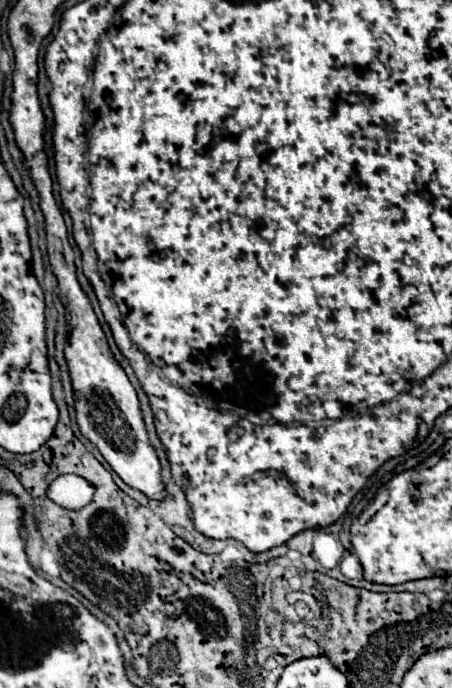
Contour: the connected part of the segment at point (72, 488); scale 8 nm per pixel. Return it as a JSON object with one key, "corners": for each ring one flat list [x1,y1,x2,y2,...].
{"corners":[[75,474,60,475,49,486,46,497,64,509,82,509,94,497,94,485]]}

